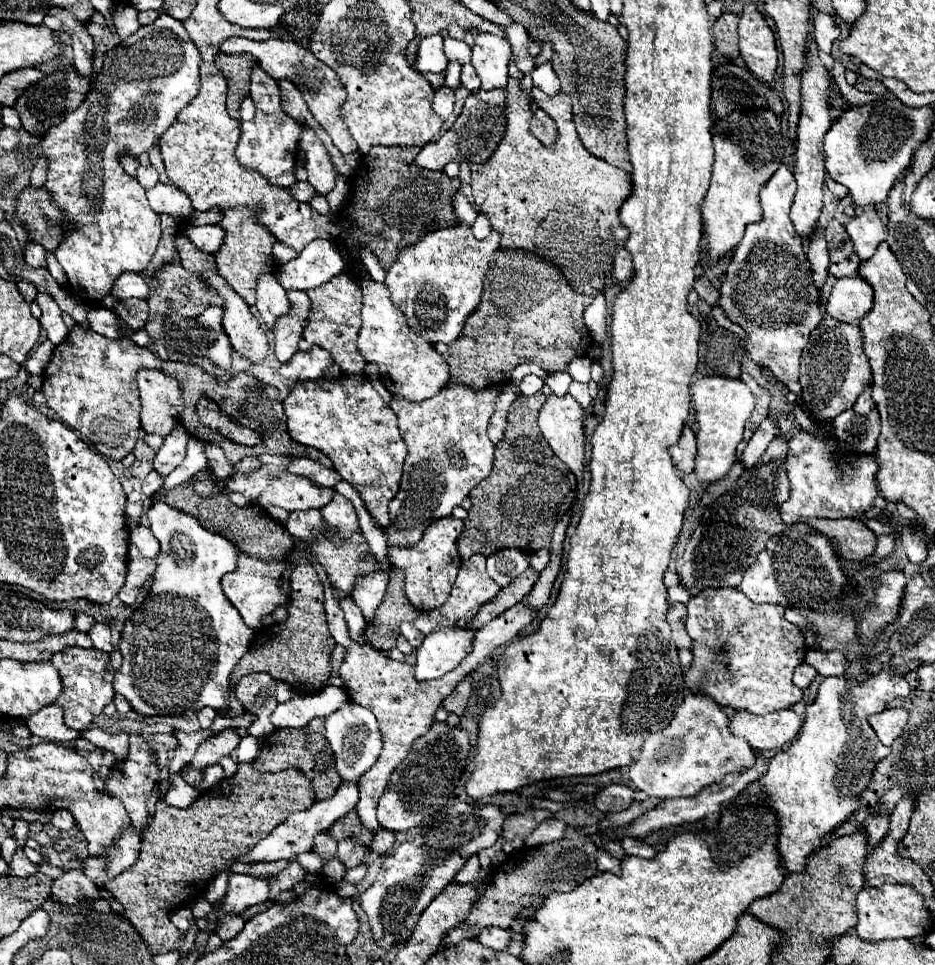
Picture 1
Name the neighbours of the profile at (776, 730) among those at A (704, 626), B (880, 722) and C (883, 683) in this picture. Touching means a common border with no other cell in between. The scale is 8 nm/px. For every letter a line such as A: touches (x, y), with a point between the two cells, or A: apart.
A: touches (762, 714)
B: apart
C: touches (798, 732)

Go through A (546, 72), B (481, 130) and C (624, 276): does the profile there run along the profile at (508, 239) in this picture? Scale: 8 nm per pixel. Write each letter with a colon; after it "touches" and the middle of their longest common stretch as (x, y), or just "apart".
A: touches (545, 92)
B: touches (504, 132)
C: touches (612, 266)

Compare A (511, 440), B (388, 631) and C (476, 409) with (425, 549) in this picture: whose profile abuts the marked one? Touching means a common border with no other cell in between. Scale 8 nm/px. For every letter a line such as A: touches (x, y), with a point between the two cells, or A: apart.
A: touches (457, 539)
B: touches (404, 589)
C: touches (422, 534)

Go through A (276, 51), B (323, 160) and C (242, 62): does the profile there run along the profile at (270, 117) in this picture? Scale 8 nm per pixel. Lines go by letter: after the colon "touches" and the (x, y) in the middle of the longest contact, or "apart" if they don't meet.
A: touches (267, 72)
B: touches (299, 135)
C: touches (250, 79)

